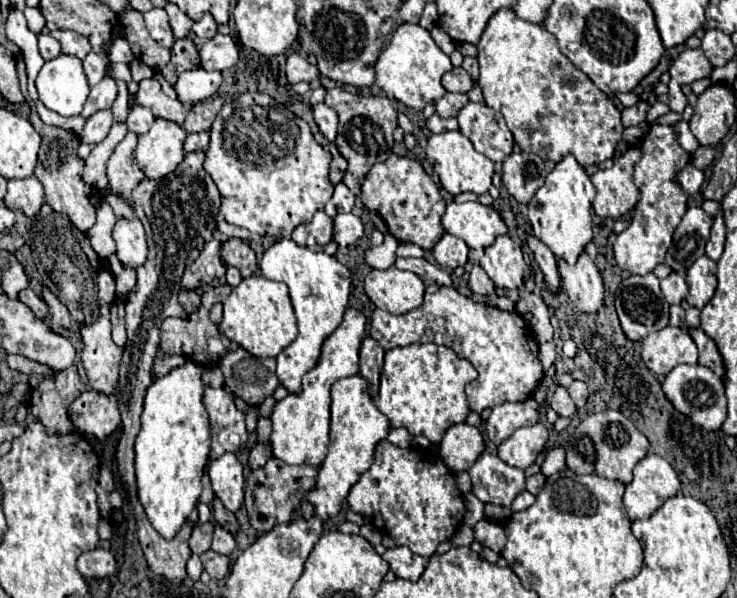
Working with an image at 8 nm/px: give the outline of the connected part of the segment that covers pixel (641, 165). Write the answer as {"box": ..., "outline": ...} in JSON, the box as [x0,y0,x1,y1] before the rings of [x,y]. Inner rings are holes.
{"box":[614,125,692,275],"outline":[[[652,125],[640,143],[640,151],[642,157],[634,165],[634,183],[640,189],[640,201],[632,211],[630,225],[614,241],[614,257],[618,267],[632,275],[646,275],[654,271],[658,263],[664,263],[666,251],[672,245],[672,233],[688,209],[688,193],[680,187],[678,173],[692,159],[692,155],[680,147],[672,125]]]}

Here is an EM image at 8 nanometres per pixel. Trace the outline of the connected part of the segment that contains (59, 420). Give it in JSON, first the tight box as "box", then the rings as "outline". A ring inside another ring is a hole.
{"box":[28,367,88,435],"outline":[[[68,367],[56,373],[52,379],[42,379],[32,389],[28,407],[32,415],[44,423],[50,435],[58,431],[62,433],[74,431],[74,423],[68,415],[68,407],[84,391],[88,391],[88,385],[80,381],[76,367]]]}

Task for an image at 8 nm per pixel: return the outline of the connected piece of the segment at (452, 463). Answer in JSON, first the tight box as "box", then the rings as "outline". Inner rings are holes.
{"box":[440,423,482,471],"outline":[[[468,423],[452,425],[440,443],[440,457],[450,471],[468,471],[482,451],[482,433]]]}

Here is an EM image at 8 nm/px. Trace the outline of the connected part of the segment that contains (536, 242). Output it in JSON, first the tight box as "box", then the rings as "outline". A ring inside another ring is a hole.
{"box":[526,235,560,291],"outline":[[[528,235],[526,243],[530,245],[530,249],[534,253],[534,261],[544,271],[546,283],[550,285],[550,289],[558,291],[560,289],[560,275],[558,275],[558,269],[556,269],[556,257],[554,257],[554,253],[540,239],[536,239],[534,235]]]}

